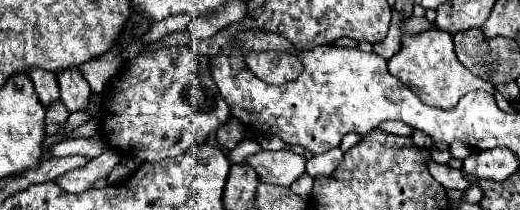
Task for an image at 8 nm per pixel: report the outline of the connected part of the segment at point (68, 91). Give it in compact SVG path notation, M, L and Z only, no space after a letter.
M67 69L57 73L61 101L69 111L85 111L87 103L91 99L91 87L83 79L83 75L77 69Z

